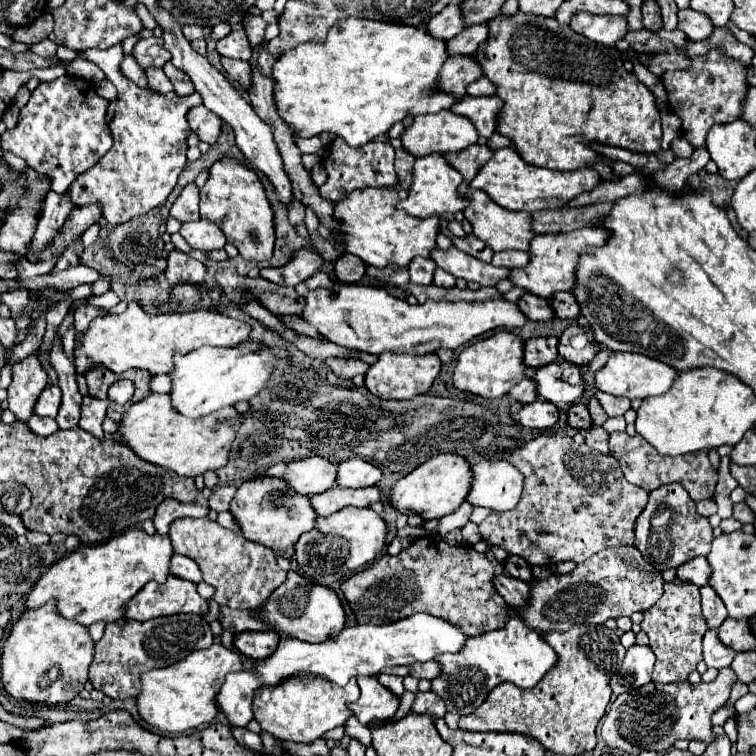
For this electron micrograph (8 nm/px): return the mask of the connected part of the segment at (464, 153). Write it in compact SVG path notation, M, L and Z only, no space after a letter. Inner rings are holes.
M470 145L468 149L456 151L456 153L446 153L444 159L462 173L462 177L466 179L466 183L470 183L476 173L480 171L480 167L492 157L492 151L486 145Z

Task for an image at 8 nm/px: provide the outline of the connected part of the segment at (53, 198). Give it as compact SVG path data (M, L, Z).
M50 191L46 195L44 207L42 207L42 217L38 221L38 229L32 237L32 243L30 243L28 253L26 253L26 259L30 263L40 263L40 249L46 249L46 245L52 243L56 233L62 229L70 209L72 209L72 203L70 203L68 193L54 195Z

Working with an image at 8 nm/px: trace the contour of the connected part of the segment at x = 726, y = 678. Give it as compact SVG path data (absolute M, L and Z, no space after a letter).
M730 667L720 669L718 677L712 683L698 683L698 685L690 685L688 681L684 683L646 683L640 689L634 689L632 693L622 693L612 705L610 711L606 713L604 721L602 721L602 739L610 749L620 749L626 753L640 753L642 749L650 749L656 753L664 753L668 751L676 739L700 739L700 741L710 741L710 715L728 701L730 697L730 689L736 683L736 675Z

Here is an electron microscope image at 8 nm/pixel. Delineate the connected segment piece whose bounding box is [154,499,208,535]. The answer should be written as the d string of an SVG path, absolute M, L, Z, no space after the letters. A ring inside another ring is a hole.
M164 499L154 515L154 527L156 533L168 535L170 531L170 523L182 517L206 517L208 515L208 507L200 505L200 503L182 503L176 499Z

